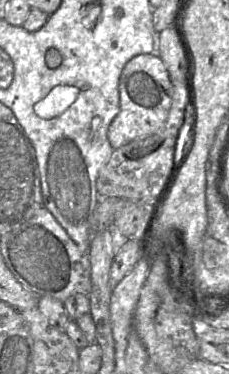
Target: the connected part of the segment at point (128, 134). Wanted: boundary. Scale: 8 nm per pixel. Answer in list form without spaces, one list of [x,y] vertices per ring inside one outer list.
[[[140,54],[124,66],[118,84],[120,111],[111,122],[107,137],[113,149],[131,141],[144,139],[161,130],[172,101],[172,83],[159,56]]]

